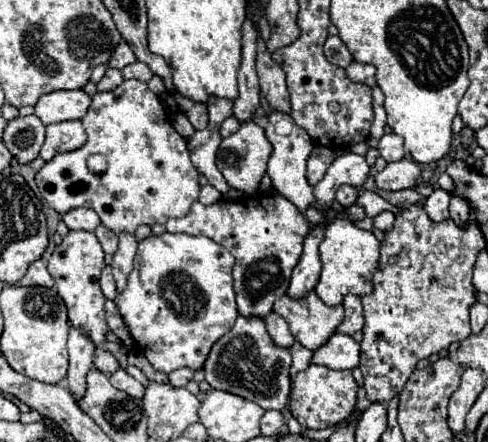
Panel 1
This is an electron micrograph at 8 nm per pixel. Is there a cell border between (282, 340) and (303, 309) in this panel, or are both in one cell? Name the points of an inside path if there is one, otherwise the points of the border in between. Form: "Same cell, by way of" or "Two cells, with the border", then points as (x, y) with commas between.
Two cells, with the border (272, 312), (277, 313), (277, 315), (280, 315), (287, 321), (294, 340)

